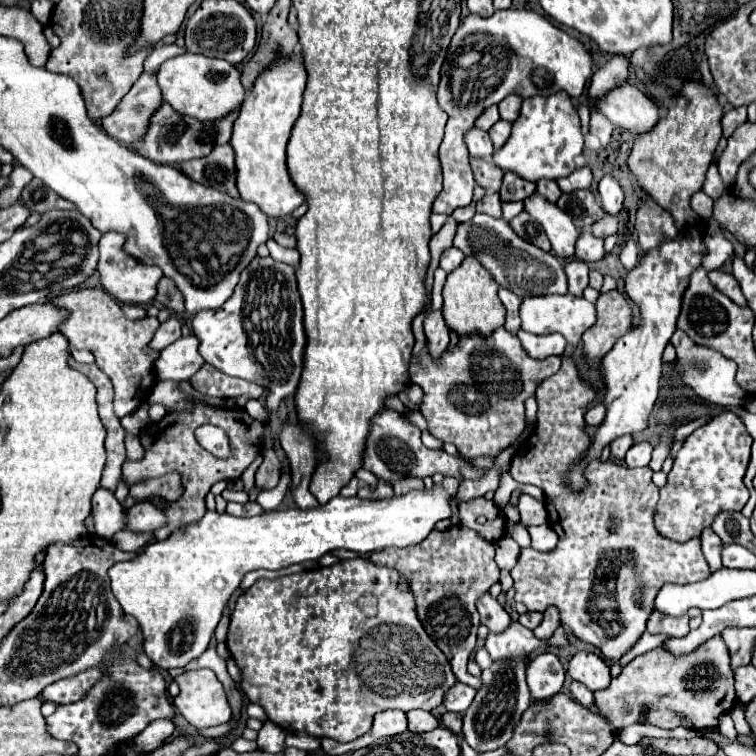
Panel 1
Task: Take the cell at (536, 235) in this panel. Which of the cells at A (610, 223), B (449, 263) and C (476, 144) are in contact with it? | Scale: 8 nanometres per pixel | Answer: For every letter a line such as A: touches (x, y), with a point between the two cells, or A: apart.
A: apart
B: apart
C: apart

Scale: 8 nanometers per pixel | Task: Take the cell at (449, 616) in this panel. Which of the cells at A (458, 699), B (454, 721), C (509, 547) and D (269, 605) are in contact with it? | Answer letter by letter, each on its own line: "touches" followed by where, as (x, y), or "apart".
A: touches (467, 684)
B: apart
C: touches (494, 557)
D: touches (417, 614)

